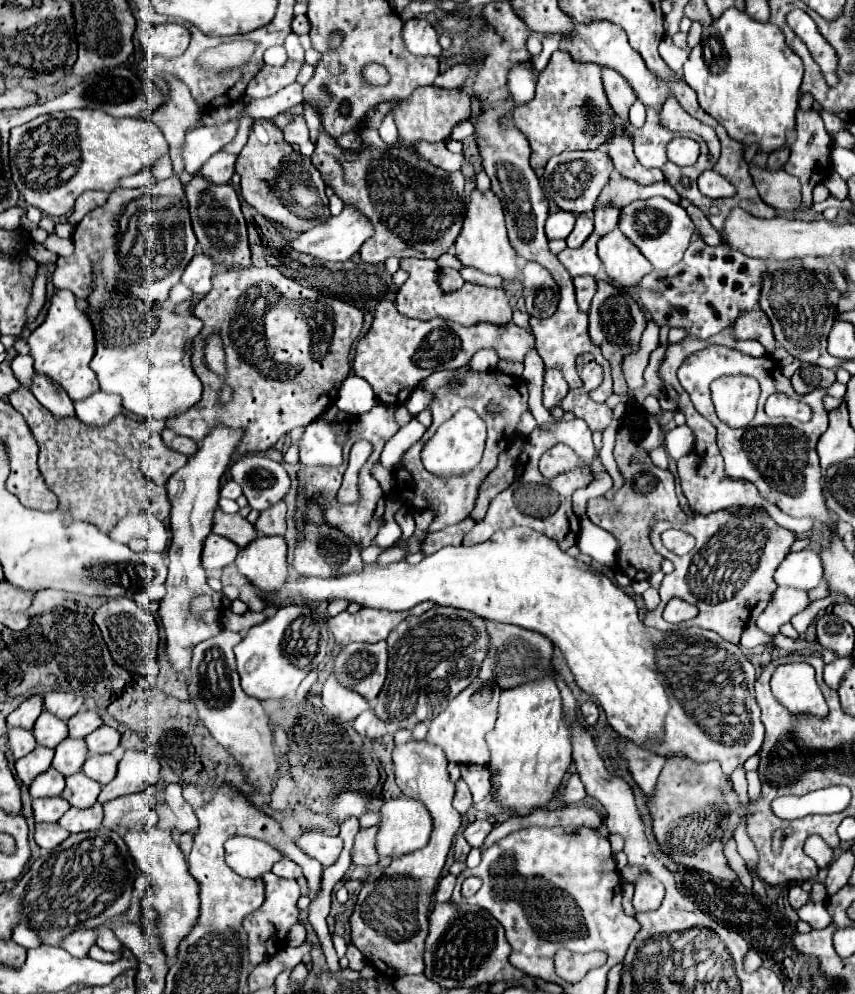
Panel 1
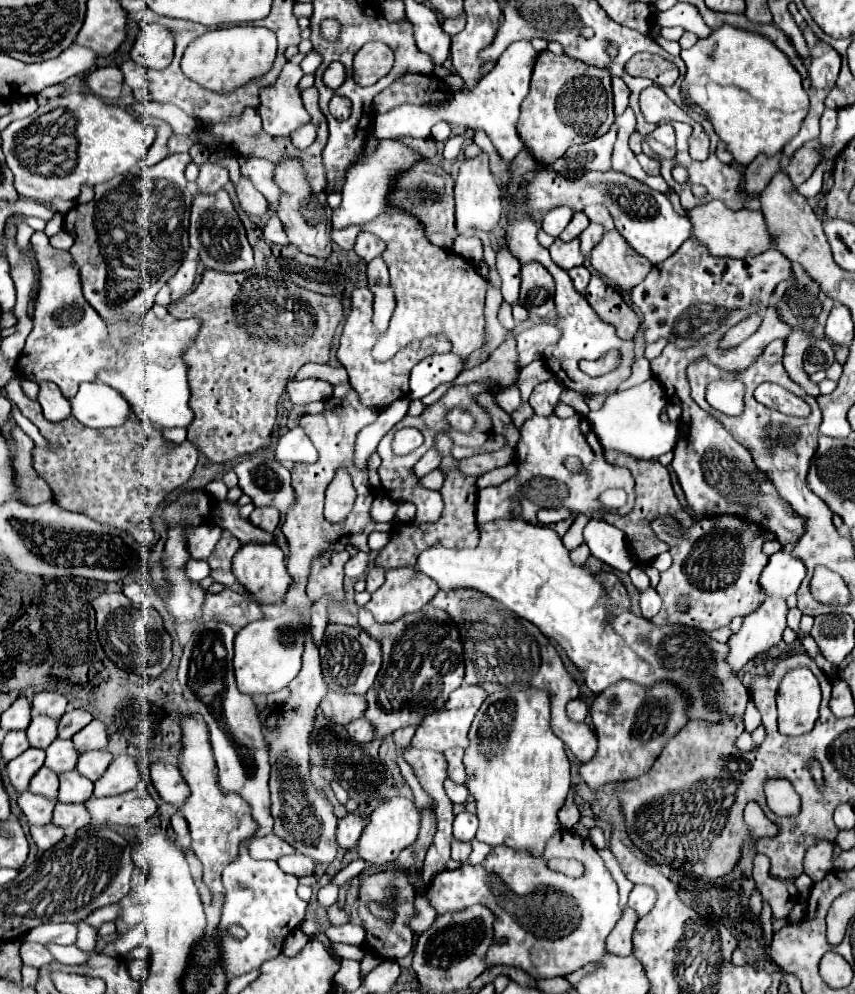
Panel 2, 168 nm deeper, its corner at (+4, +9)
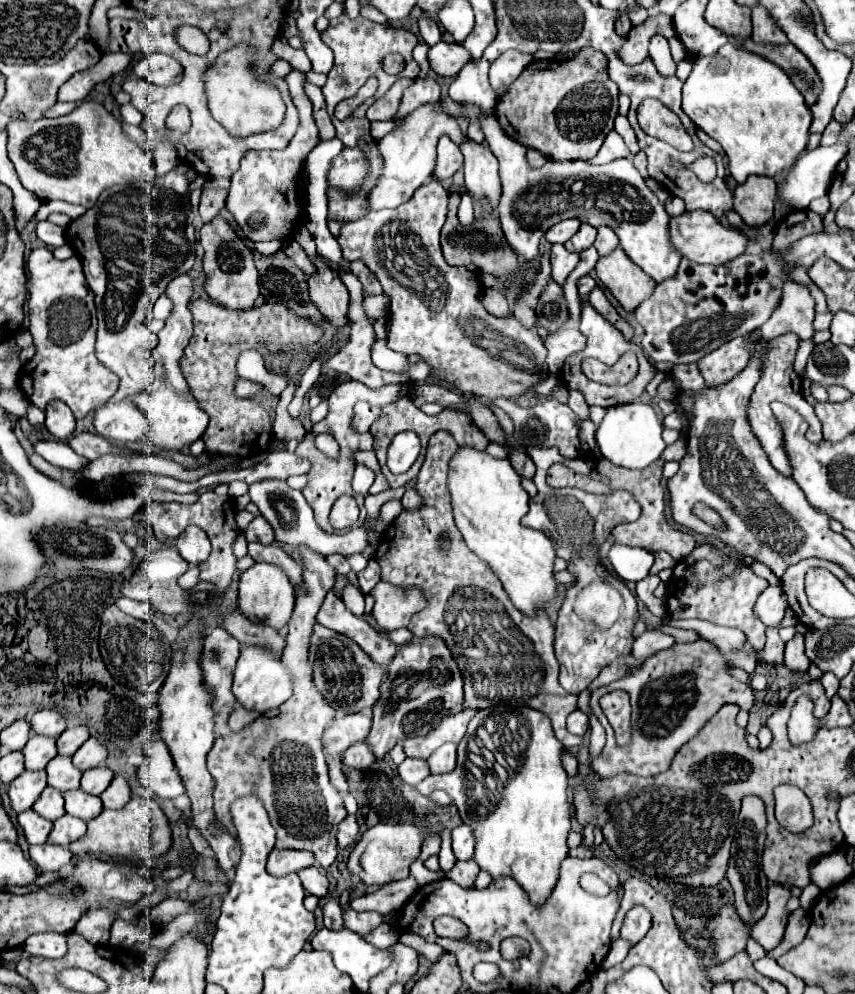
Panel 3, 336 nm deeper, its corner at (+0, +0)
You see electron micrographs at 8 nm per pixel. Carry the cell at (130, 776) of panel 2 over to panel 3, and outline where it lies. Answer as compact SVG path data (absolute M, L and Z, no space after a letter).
M115 776L113 782L109 784L109 788L101 794L101 800L103 800L103 808L121 810L131 800L131 790L129 790L129 784L125 782L125 778Z

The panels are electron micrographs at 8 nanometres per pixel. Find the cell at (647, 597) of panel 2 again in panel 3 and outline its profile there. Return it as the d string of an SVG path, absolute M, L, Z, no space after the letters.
M645 630L645 632L635 640L631 654L633 654L637 660L645 660L645 658L657 654L659 650L671 648L673 644L675 644L675 640L673 640L671 636L665 636L665 634L657 632L657 630Z

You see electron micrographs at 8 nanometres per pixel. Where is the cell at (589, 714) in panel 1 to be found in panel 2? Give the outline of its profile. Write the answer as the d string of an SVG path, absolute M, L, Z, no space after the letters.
M575 699L575 701L571 701L567 705L567 715L573 721L583 721L587 717L587 713L589 713L589 709L587 709L587 705L581 699Z

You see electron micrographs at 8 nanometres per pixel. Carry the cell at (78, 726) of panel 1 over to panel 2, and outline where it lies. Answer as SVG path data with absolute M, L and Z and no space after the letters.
M71 709L59 721L59 737L71 739L75 733L79 733L91 721L93 721L93 715L87 709Z

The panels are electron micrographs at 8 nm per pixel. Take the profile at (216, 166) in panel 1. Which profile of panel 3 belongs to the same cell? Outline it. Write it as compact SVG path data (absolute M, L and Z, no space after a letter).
M205 188L203 194L201 194L201 204L199 204L201 220L205 224L211 222L211 218L215 218L219 214L219 210L225 206L225 200L227 200L227 190Z

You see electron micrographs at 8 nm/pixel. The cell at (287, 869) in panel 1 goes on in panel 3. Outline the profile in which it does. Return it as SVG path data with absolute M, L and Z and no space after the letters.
M315 866L311 868L303 868L299 872L299 878L301 878L301 884L303 888L309 892L309 894L315 894L315 896L325 896L327 894L327 888L329 888L329 880L327 880L327 874Z

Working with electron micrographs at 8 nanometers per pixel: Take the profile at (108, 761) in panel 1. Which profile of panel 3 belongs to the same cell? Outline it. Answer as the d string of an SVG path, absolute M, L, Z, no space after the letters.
M107 766L91 768L91 770L83 772L83 778L81 778L81 790L87 792L87 794L99 796L99 794L103 794L103 790L111 784L113 776L115 776L115 774L113 774Z

